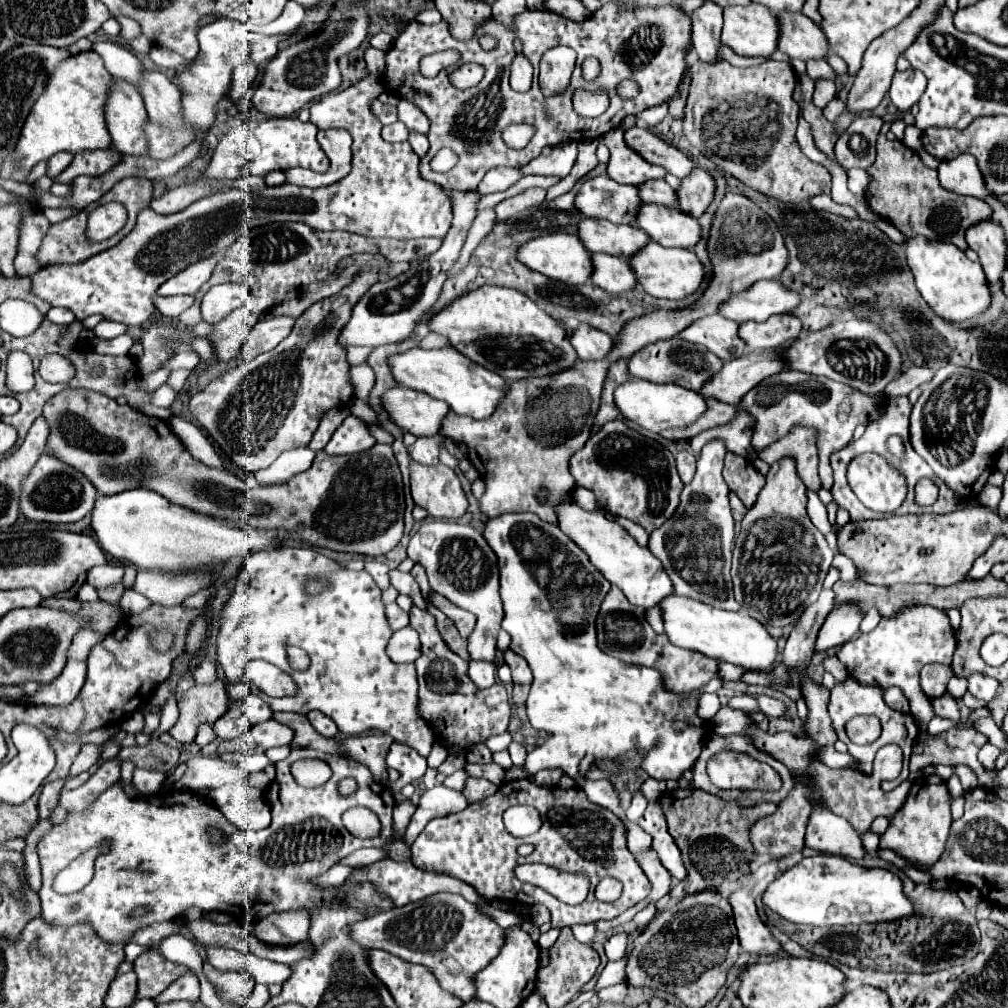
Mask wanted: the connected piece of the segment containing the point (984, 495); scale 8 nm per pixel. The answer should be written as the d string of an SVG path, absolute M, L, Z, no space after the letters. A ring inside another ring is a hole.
M985 485L977 499L979 499L981 503L985 503L987 507L995 509L995 507L999 505L999 501L1001 501L1001 489L999 489L999 487L987 487L987 485Z

